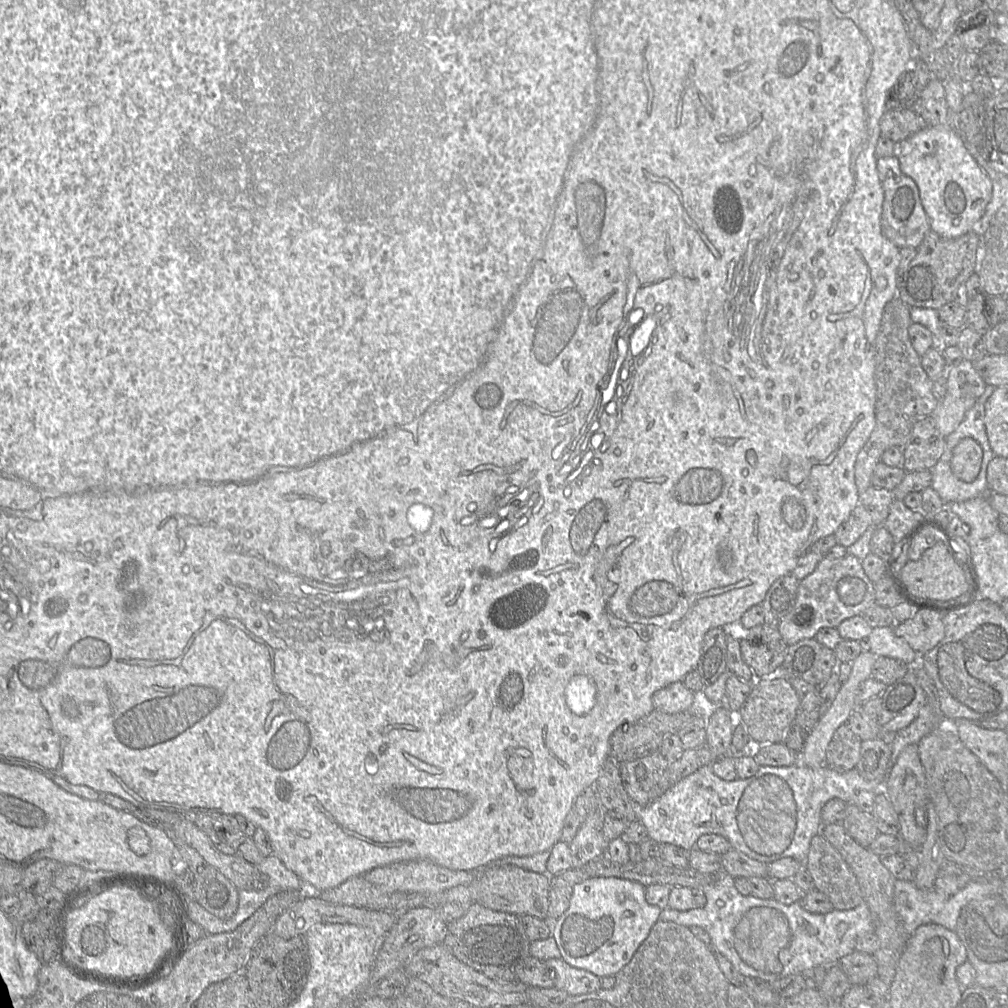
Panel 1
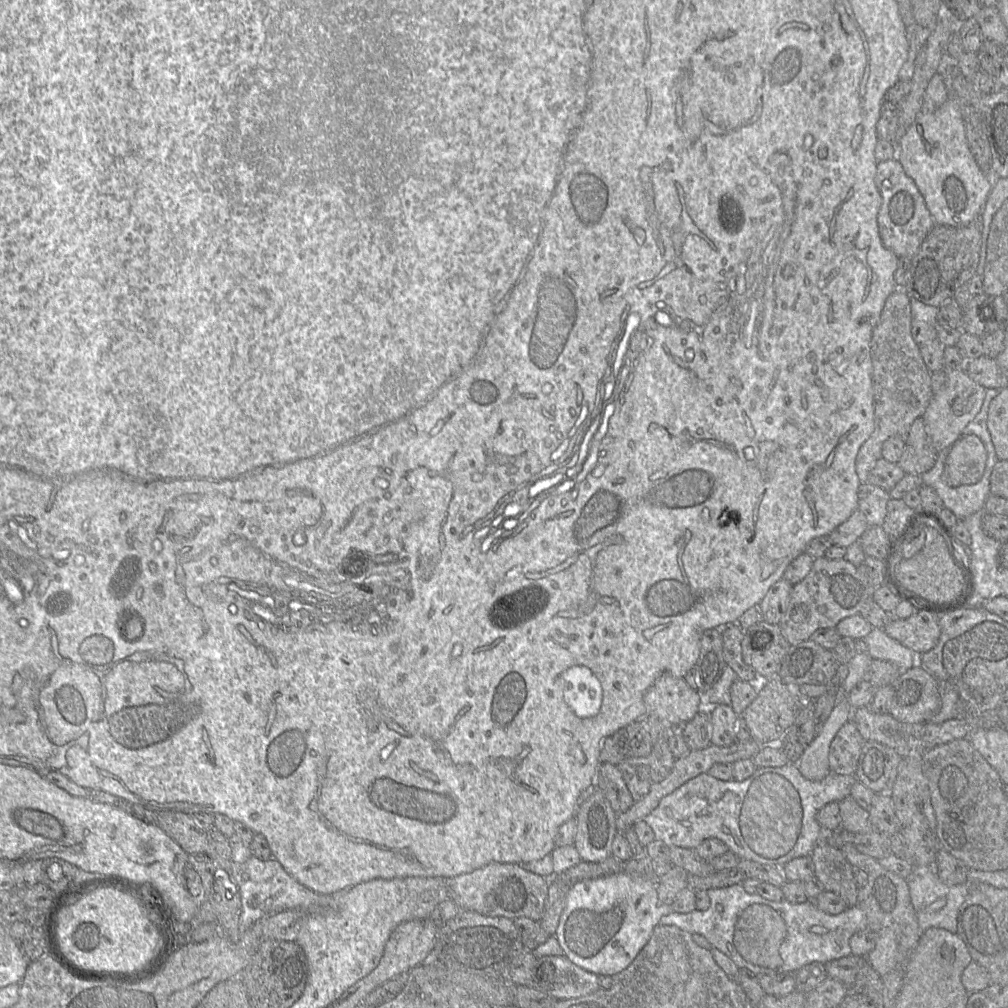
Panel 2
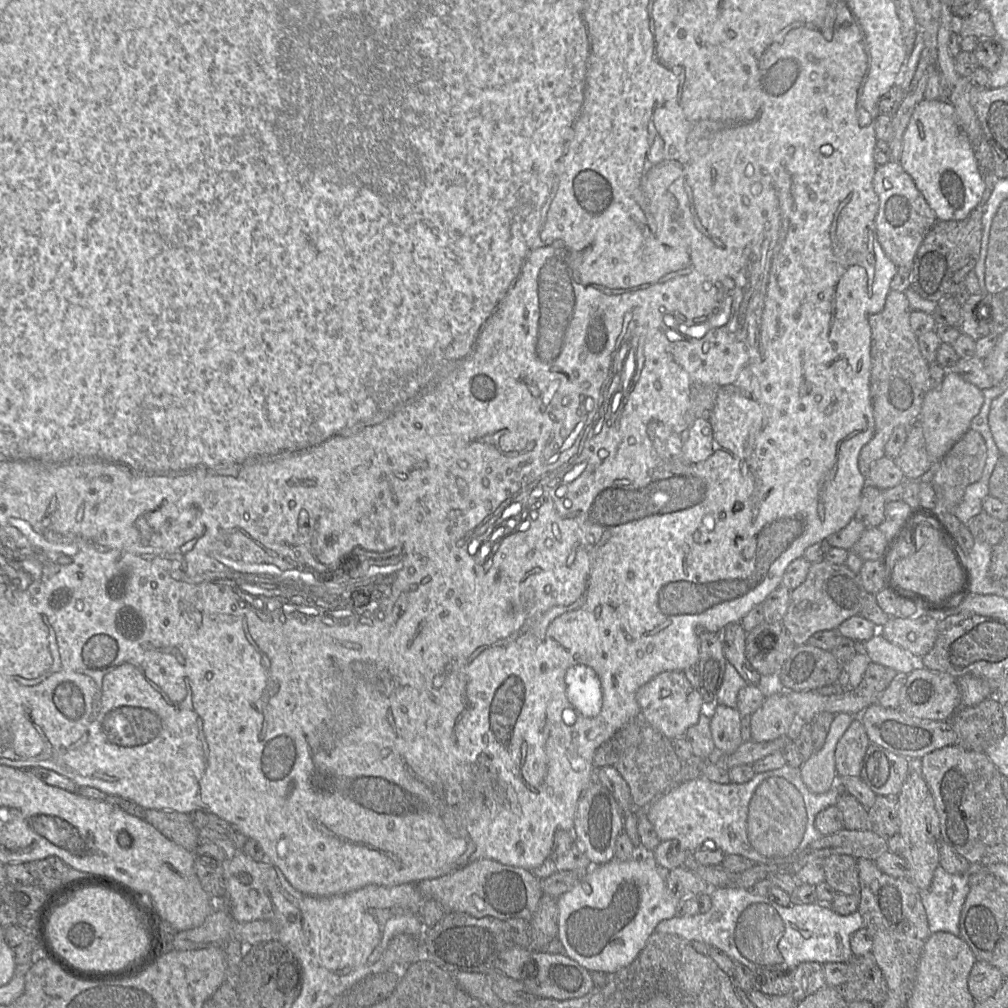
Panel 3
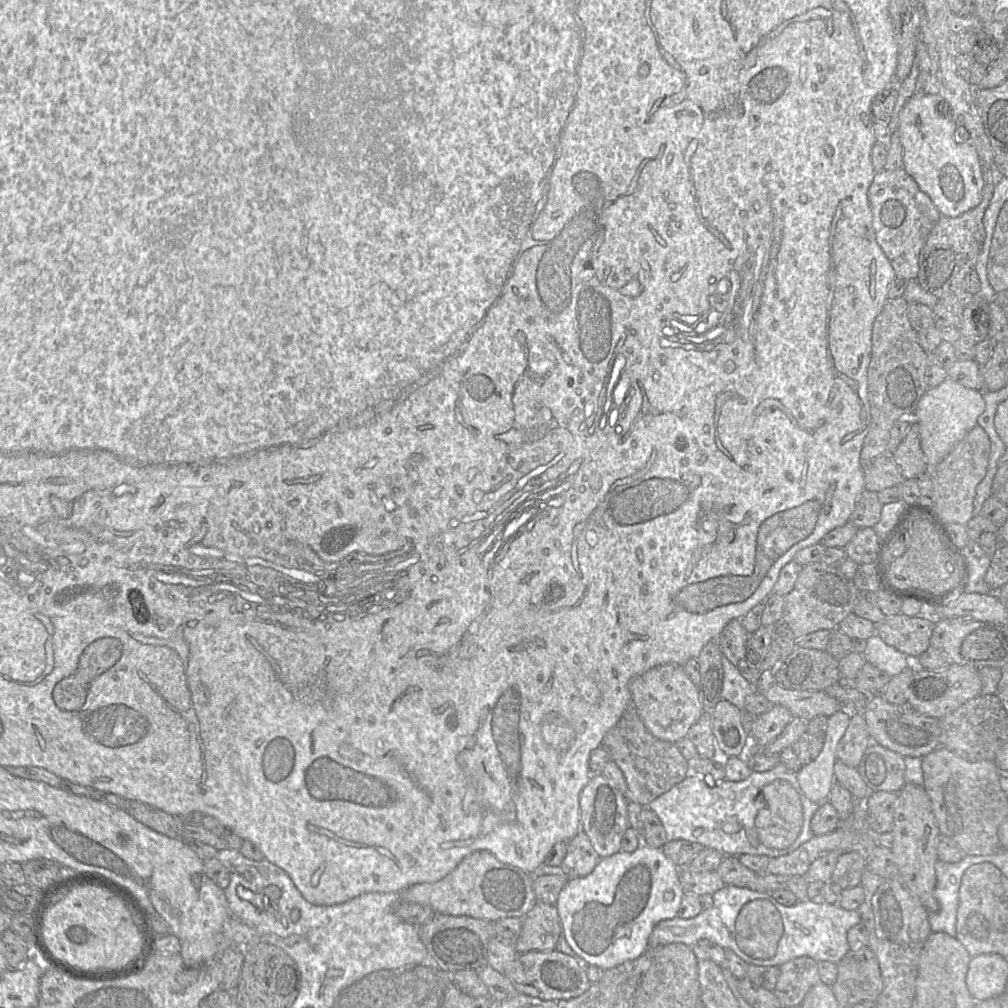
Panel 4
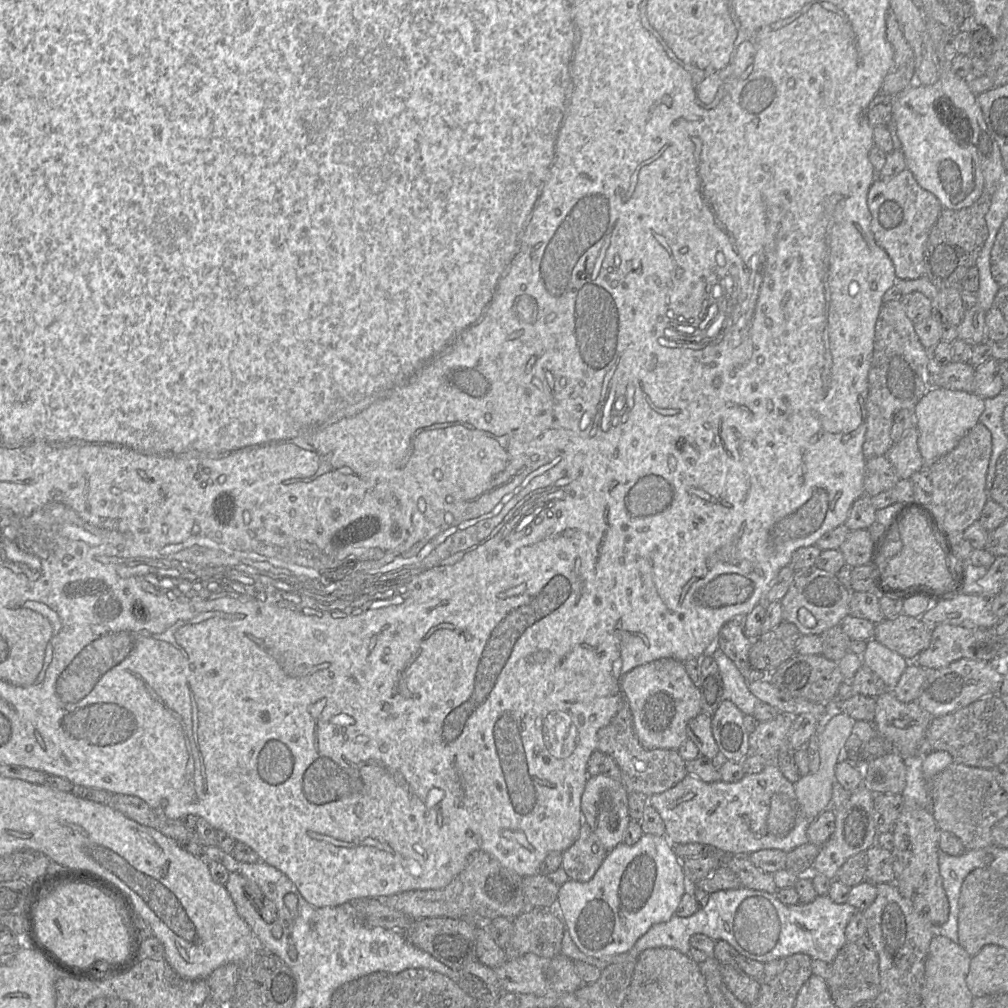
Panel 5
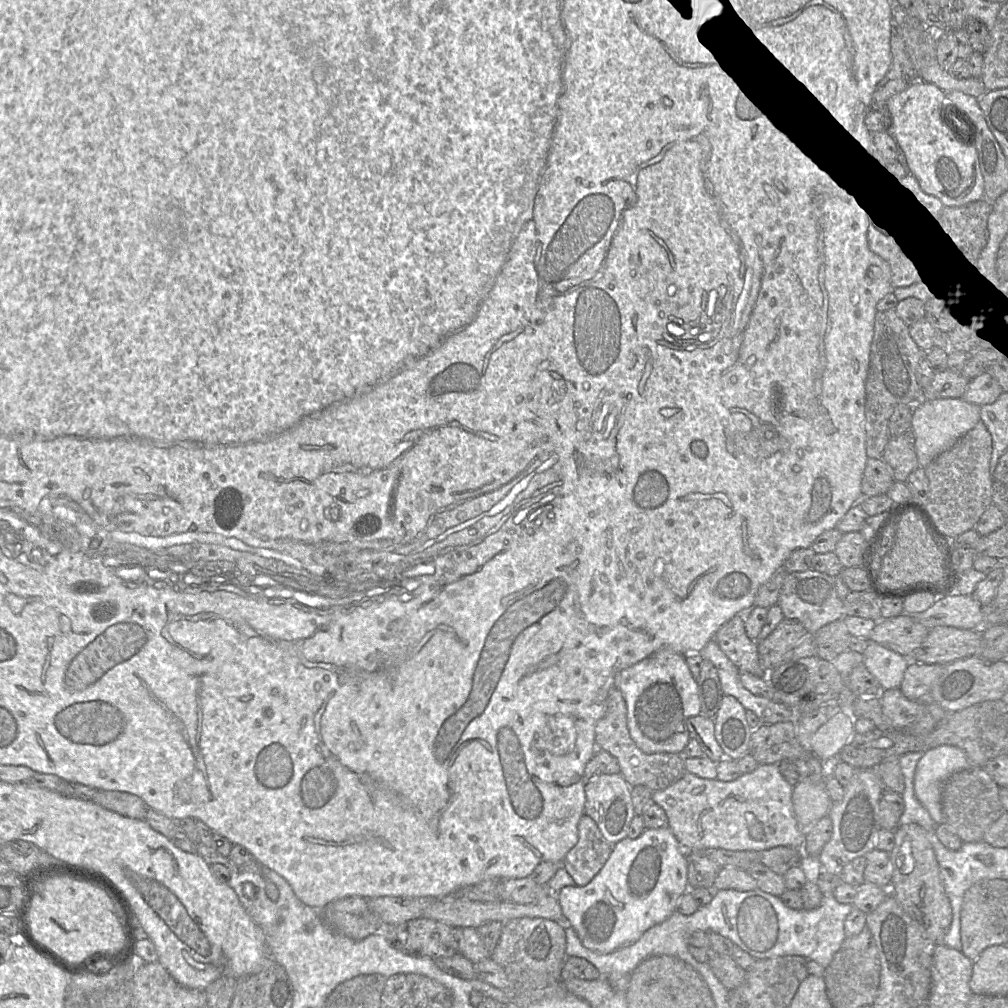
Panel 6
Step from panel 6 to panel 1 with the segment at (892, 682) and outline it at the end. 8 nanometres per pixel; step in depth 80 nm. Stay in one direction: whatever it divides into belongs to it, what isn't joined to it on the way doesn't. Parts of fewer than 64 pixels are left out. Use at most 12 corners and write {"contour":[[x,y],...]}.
{"contour":[[892,626],[874,627],[871,652],[913,666],[919,654]]}

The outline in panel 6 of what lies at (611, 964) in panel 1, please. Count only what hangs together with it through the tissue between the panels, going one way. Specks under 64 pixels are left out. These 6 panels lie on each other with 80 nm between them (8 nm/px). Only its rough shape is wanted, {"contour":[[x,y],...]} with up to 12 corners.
{"contour":[[669,827],[613,845],[585,886],[555,895],[607,954],[665,921],[689,890]]}

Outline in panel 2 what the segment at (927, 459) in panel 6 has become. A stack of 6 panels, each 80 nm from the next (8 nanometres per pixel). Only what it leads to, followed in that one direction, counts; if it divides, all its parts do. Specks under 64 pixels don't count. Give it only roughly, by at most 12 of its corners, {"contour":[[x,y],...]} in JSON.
{"contour":[[963,367],[946,372],[922,416],[938,453],[980,411],[986,388]]}

